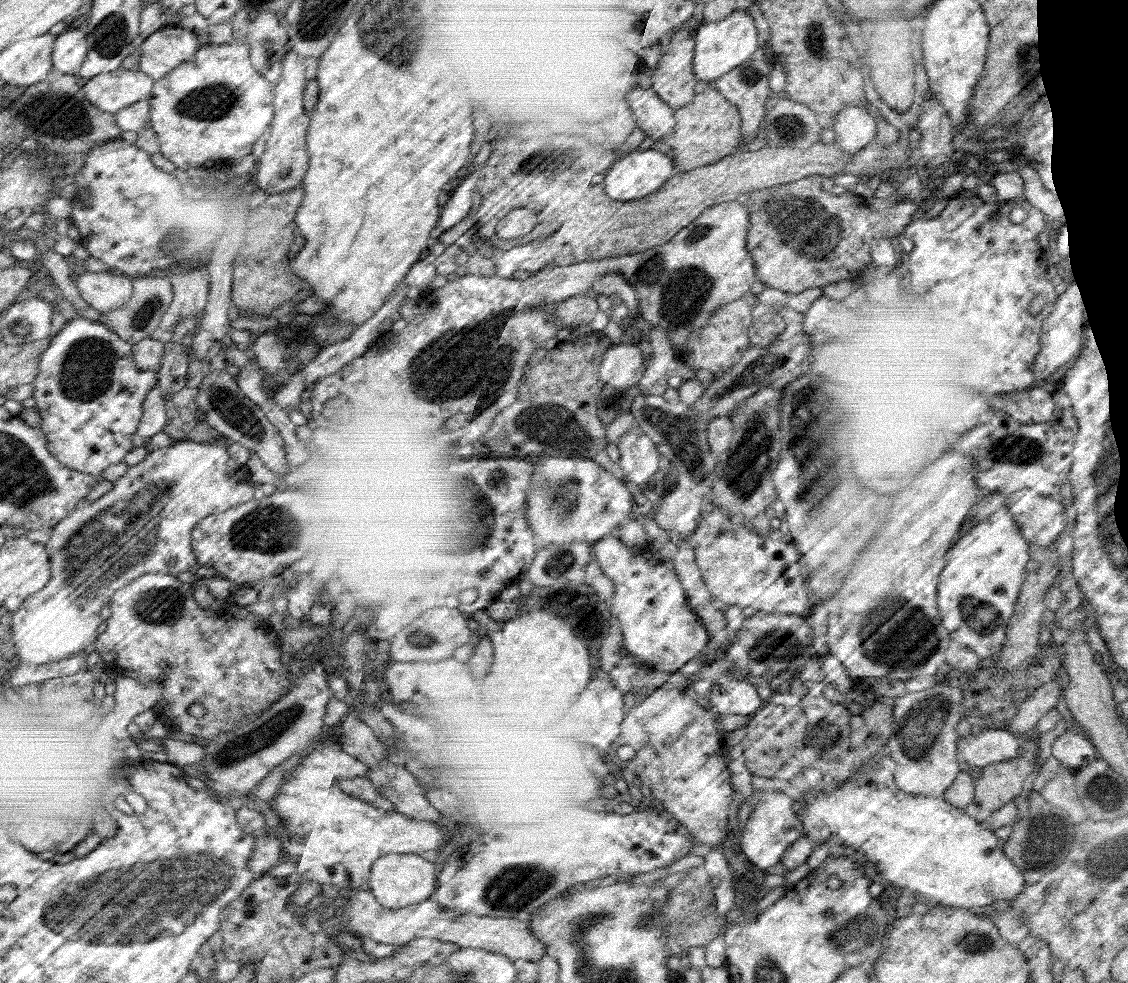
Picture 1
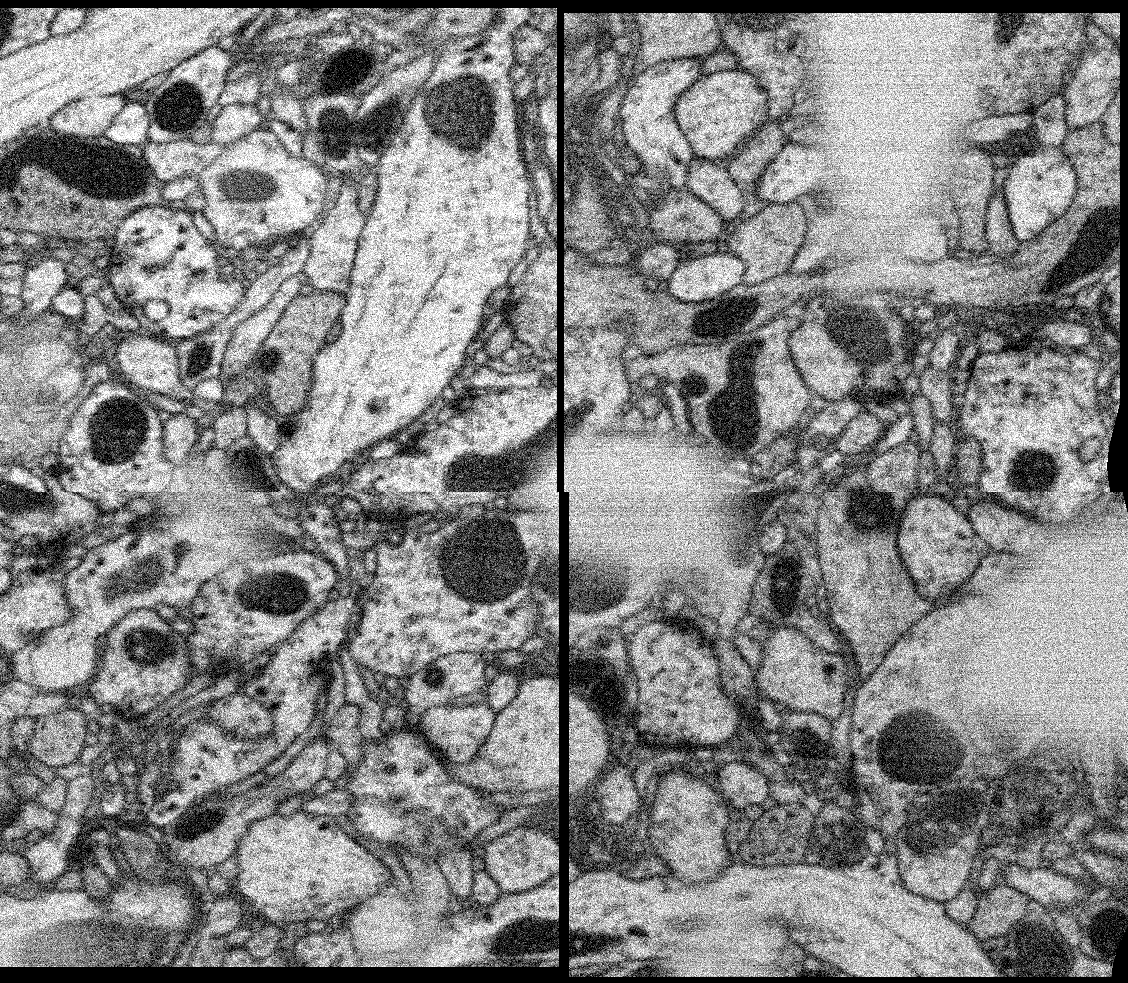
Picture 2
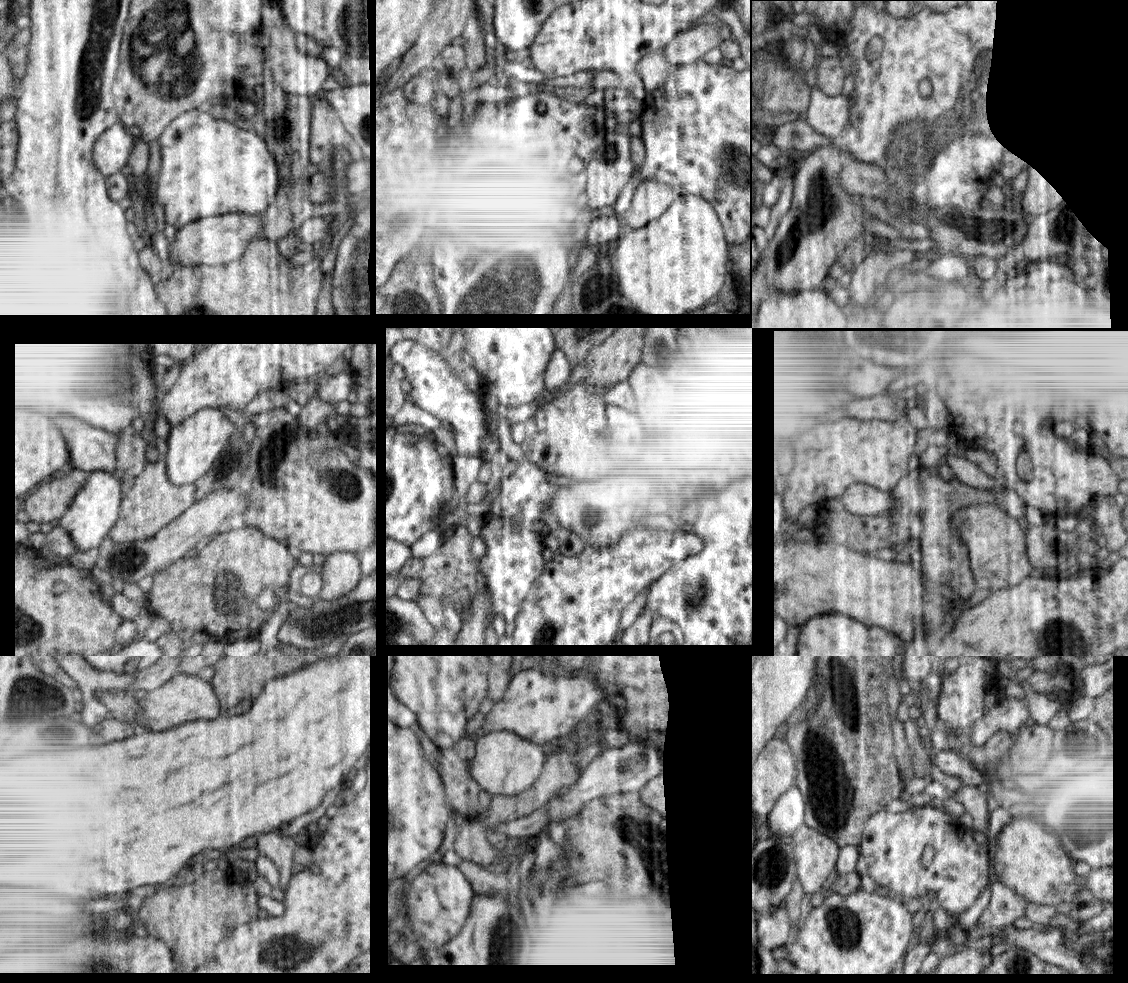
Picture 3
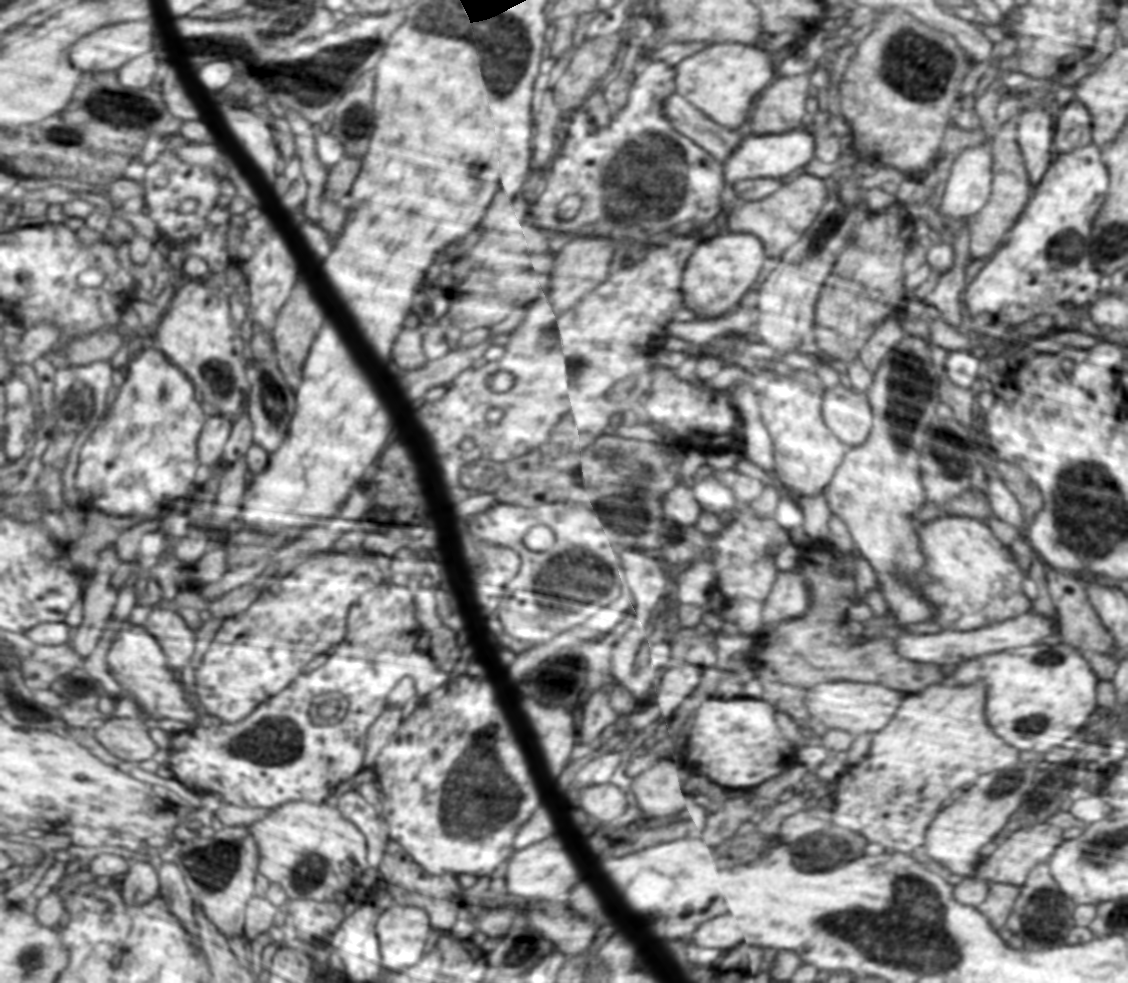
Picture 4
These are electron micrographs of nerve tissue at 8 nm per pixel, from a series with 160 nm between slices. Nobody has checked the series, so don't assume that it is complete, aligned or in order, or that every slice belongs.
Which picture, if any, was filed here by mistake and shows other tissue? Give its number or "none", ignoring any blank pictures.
none

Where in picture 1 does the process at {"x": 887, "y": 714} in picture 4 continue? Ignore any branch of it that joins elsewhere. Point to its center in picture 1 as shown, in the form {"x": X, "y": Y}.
{"x": 740, "y": 569}

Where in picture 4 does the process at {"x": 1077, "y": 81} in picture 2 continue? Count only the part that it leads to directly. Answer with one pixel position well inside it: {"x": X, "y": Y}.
{"x": 1107, "y": 93}

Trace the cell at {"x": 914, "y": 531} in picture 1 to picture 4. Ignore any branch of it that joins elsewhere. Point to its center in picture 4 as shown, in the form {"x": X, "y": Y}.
{"x": 932, "y": 752}

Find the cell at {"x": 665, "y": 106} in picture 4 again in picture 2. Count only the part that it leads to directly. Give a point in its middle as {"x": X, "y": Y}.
{"x": 708, "y": 183}

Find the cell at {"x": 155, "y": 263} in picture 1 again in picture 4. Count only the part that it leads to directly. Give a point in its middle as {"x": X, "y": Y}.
{"x": 183, "y": 182}

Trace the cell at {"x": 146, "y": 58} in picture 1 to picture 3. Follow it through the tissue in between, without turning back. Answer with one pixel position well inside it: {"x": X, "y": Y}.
{"x": 773, "y": 930}

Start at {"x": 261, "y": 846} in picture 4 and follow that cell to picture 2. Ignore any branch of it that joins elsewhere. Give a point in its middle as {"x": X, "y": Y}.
{"x": 301, "y": 868}

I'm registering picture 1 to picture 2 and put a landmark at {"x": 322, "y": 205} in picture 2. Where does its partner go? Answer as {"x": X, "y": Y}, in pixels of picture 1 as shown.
{"x": 264, "y": 117}

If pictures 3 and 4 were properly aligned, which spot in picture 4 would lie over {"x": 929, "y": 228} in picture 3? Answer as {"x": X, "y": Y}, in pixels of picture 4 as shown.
{"x": 233, "y": 966}

